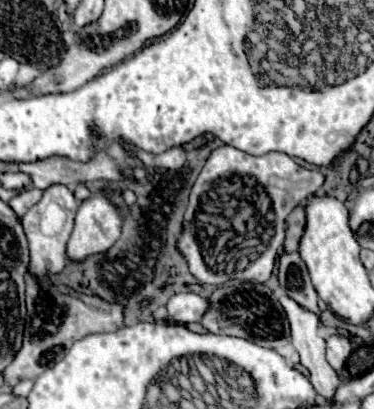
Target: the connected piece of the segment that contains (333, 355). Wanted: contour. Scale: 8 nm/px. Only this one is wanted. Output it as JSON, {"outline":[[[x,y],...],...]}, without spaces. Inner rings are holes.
{"outline":[[[341,334],[329,336],[325,342],[327,342],[327,362],[339,372],[351,354],[351,342],[347,336]]]}

